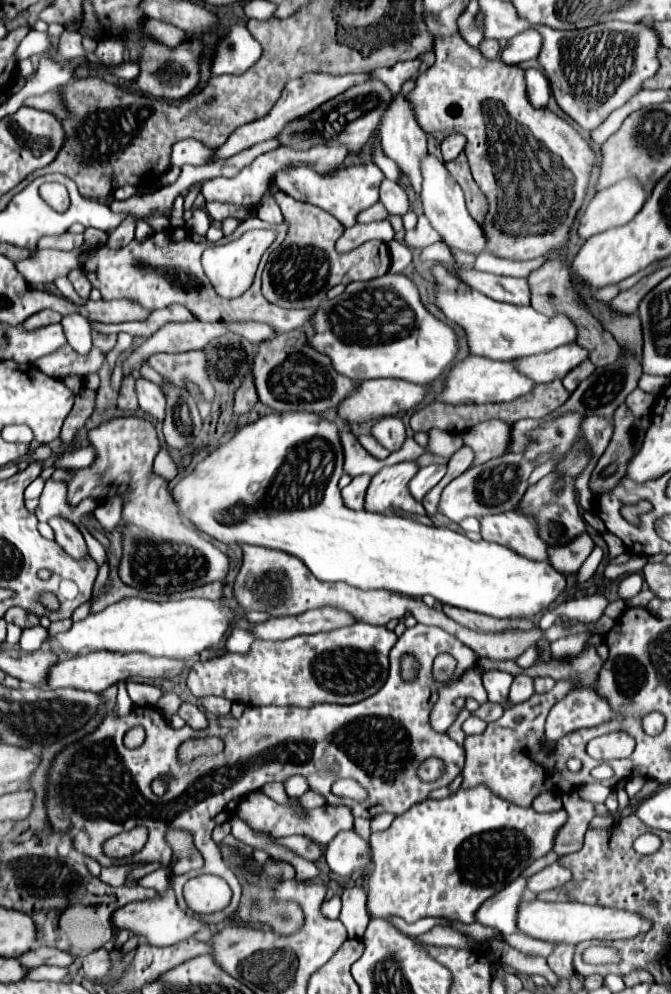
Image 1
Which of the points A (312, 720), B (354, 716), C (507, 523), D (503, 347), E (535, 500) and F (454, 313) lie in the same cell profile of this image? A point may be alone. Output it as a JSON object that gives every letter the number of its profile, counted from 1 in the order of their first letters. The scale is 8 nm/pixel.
{"A":1,"B":1,"C":2,"D":3,"E":4,"F":3}

